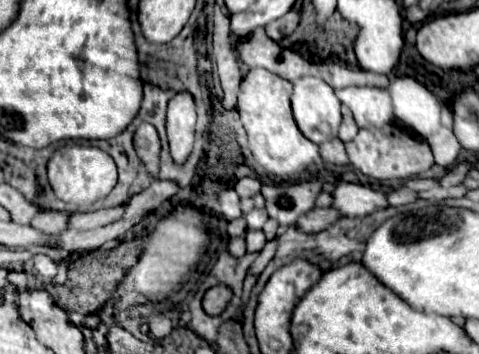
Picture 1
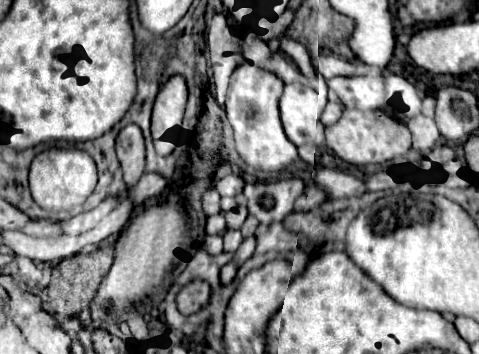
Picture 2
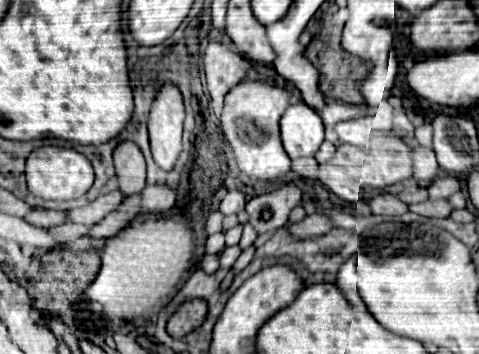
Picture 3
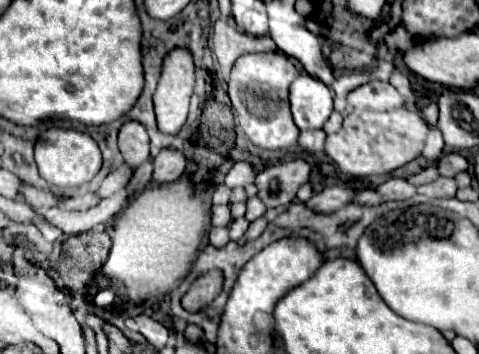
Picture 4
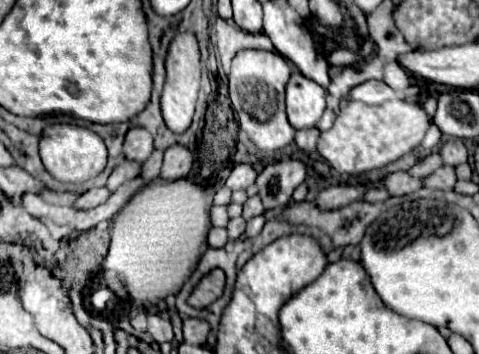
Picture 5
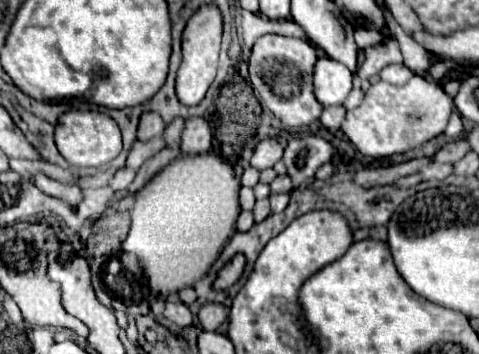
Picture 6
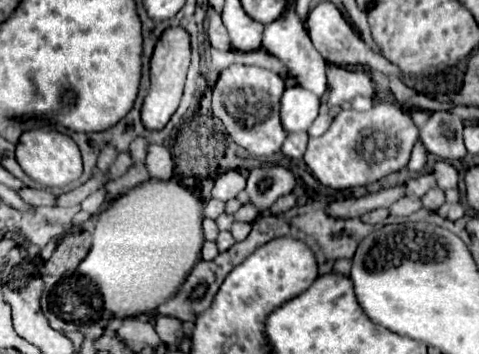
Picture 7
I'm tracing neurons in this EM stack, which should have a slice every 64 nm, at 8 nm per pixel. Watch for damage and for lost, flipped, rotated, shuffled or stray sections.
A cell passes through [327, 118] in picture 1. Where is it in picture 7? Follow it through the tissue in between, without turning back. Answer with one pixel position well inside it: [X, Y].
[300, 109]

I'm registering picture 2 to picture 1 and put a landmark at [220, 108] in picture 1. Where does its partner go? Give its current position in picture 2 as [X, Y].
[207, 104]

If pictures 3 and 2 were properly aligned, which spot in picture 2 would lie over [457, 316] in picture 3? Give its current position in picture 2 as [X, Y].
[474, 284]

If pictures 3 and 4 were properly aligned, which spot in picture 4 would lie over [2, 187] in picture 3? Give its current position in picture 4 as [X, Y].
[14, 176]

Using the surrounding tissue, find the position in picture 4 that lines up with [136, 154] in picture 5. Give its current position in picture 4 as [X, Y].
[131, 153]

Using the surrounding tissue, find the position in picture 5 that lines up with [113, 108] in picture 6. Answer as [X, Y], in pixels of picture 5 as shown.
[100, 125]

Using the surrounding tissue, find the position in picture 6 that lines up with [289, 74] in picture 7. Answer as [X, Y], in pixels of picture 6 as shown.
[321, 44]

